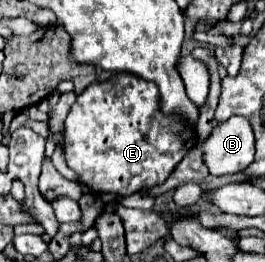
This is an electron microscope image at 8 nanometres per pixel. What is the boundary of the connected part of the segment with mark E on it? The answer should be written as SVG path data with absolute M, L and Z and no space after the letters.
M127 72L113 74L105 82L93 82L87 86L87 90L77 96L69 110L63 134L65 160L67 166L77 174L79 182L89 186L93 194L115 194L121 198L163 184L189 148L193 148L199 140L193 128L189 130L177 118L167 118L159 112L159 90L153 82Z

